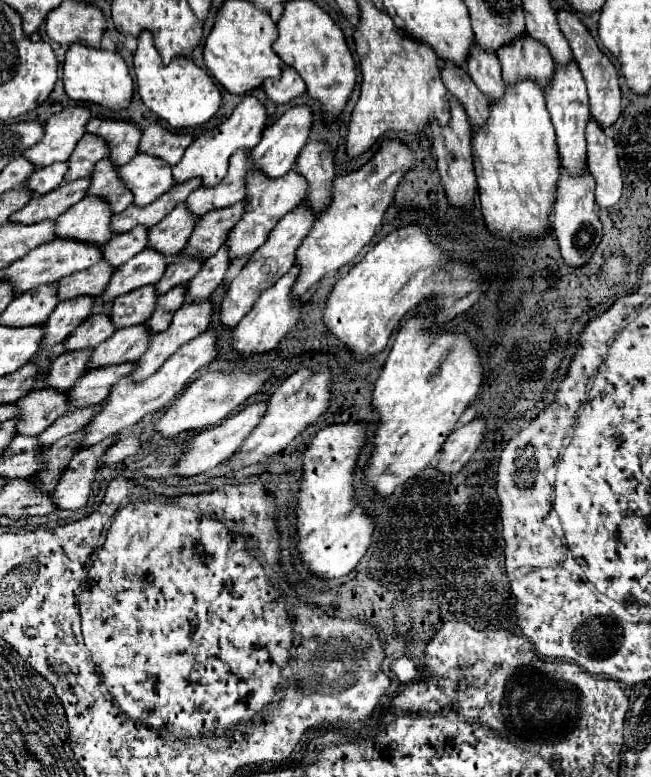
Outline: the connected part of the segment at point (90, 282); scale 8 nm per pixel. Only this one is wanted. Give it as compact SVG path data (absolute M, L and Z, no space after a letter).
M101 260L93 268L85 272L75 272L73 276L65 276L57 282L57 296L59 300L71 300L77 296L99 296L109 282L113 270Z

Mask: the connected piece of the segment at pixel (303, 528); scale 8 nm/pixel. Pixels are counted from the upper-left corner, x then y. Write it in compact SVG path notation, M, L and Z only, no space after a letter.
M335 424L319 430L313 440L309 442L305 454L303 454L303 466L301 466L301 478L299 478L299 496L295 502L295 518L297 518L297 534L299 544L297 550L301 554L303 564L309 568L309 574L319 580L335 580L341 576L347 576L353 566L363 558L371 544L373 536L373 518L367 516L353 498L353 470L355 462L359 458L361 446L365 442L365 430L367 424Z

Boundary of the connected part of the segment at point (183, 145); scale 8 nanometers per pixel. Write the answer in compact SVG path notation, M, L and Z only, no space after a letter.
M151 124L151 126L143 128L139 152L161 158L169 166L175 166L183 158L191 140L193 138L189 134L173 134L159 124Z

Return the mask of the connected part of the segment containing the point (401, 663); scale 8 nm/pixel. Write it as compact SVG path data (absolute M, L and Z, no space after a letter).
M407 656L397 658L397 660L389 666L389 670L395 674L395 678L397 678L401 684L409 684L409 682L421 678L421 672L415 668L415 664L413 664Z

